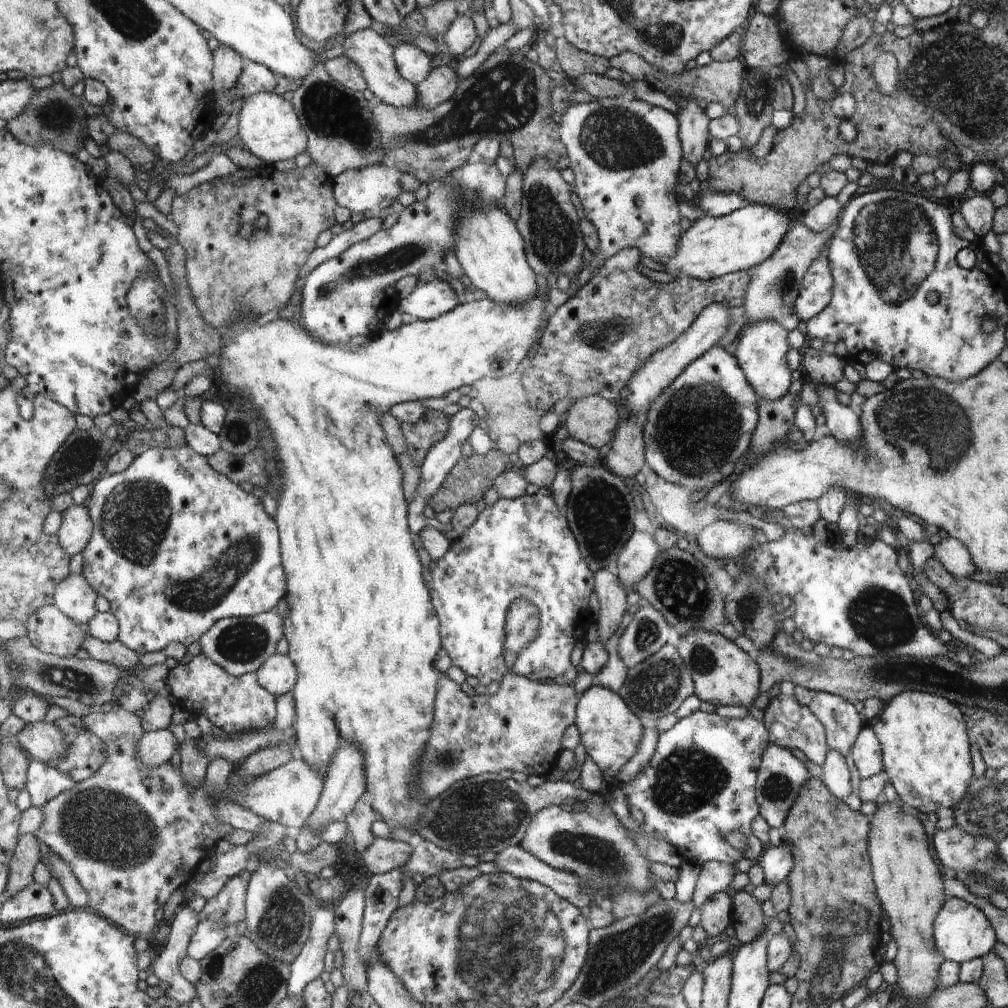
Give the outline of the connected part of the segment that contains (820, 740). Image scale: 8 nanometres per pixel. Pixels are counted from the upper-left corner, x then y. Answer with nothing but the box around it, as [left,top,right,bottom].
[762,693,830,767]

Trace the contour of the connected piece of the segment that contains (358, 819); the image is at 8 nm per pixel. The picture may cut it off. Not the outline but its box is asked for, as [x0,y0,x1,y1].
[344,801,381,855]

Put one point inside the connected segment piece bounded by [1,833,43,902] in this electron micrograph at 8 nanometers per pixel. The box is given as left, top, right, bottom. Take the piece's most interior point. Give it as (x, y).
(23, 868)

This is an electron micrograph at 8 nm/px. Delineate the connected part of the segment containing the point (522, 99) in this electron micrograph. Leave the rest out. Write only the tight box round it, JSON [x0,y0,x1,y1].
[372,46,570,185]

